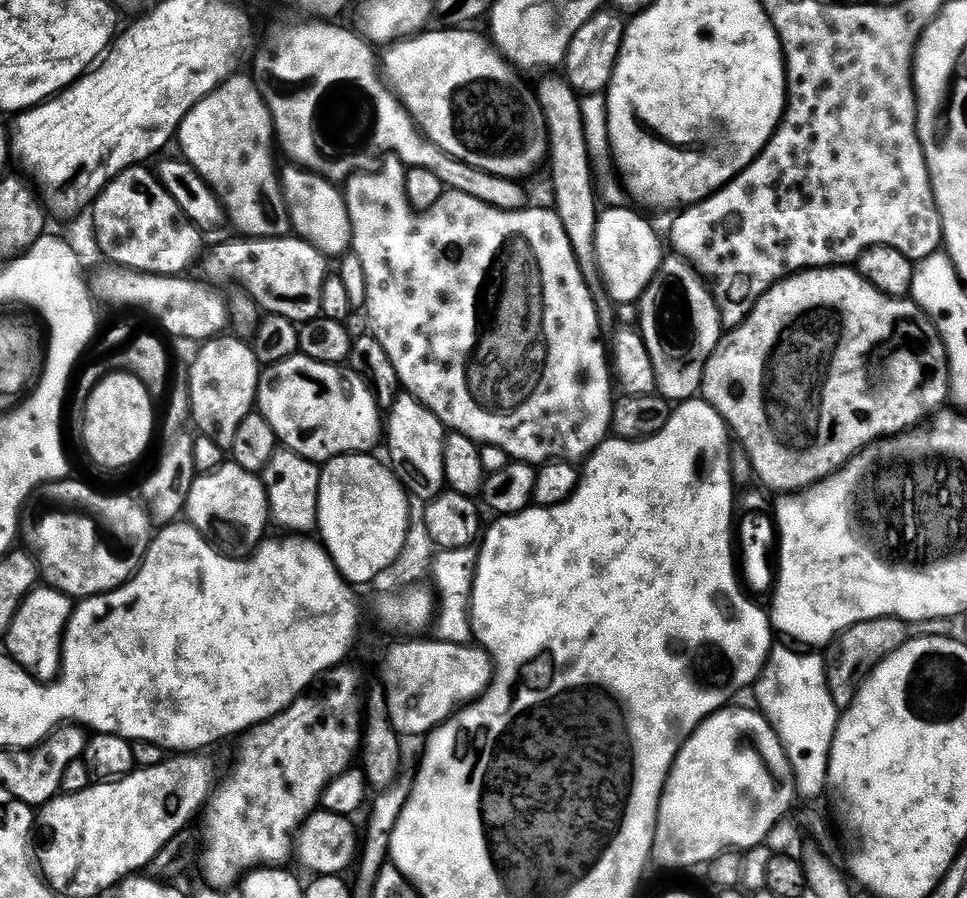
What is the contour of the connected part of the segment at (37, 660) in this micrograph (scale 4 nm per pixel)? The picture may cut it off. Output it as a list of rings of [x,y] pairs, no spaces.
[[[37,586],[22,601],[18,614],[10,622],[10,630],[3,637],[7,655],[31,679],[51,682],[60,675],[60,659],[64,653],[64,632],[68,628],[68,619],[72,616],[73,597],[56,588]]]

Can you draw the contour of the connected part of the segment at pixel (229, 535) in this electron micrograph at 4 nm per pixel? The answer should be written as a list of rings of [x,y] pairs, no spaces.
[[[226,462],[218,470],[197,475],[194,486],[190,486],[186,520],[225,553],[237,558],[247,557],[260,547],[266,536],[264,531],[270,527],[268,496],[263,479],[255,472],[242,470],[242,466],[238,466],[235,462]]]

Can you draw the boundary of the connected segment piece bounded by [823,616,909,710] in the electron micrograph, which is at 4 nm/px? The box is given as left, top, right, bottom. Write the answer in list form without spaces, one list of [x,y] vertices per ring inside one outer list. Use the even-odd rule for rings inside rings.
[[[893,616],[874,618],[866,622],[858,622],[850,626],[841,636],[827,645],[823,653],[826,682],[830,690],[830,698],[834,698],[834,706],[841,710],[849,708],[854,702],[856,691],[864,683],[864,679],[872,673],[883,660],[890,658],[894,650],[898,650],[909,640],[908,625],[905,621]]]

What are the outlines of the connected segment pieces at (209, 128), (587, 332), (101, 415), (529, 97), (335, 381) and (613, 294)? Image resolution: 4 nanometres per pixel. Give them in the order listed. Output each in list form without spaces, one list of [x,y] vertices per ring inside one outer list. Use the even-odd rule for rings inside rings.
[[[237,74],[228,80],[218,90],[210,93],[206,98],[202,98],[202,102],[198,102],[194,106],[194,110],[190,110],[190,114],[186,114],[186,118],[180,123],[180,130],[178,133],[178,145],[182,151],[183,159],[187,160],[192,165],[192,169],[200,175],[201,178],[209,184],[215,192],[216,197],[224,203],[224,210],[230,224],[240,231],[239,235],[244,238],[251,238],[254,240],[274,240],[280,237],[287,237],[292,232],[292,220],[288,216],[288,204],[284,200],[284,185],[280,182],[280,172],[276,168],[276,152],[274,145],[277,143],[276,128],[272,125],[272,115],[266,106],[266,102],[260,93],[259,83],[255,79],[252,80],[245,74]]]
[[[391,155],[383,157],[382,163],[375,170],[371,172],[361,172],[355,176],[351,176],[346,182],[348,213],[350,214],[350,222],[352,223],[351,251],[358,259],[360,259],[362,266],[366,270],[366,286],[368,287],[366,313],[368,312],[368,320],[372,323],[370,332],[371,335],[376,337],[378,342],[382,342],[382,350],[386,350],[390,362],[394,362],[394,370],[400,379],[401,389],[418,398],[418,402],[422,402],[422,404],[430,410],[434,410],[434,414],[438,414],[438,418],[444,423],[445,429],[457,432],[458,434],[466,434],[466,438],[476,441],[476,443],[481,446],[488,445],[490,447],[498,447],[499,450],[504,450],[513,461],[520,461],[523,464],[533,466],[543,466],[551,461],[580,462],[591,456],[592,453],[595,452],[605,440],[609,439],[610,436],[614,407],[614,395],[612,396],[612,388],[614,392],[614,372],[610,367],[610,352],[606,347],[606,340],[603,340],[603,338],[600,337],[600,335],[602,335],[602,329],[600,326],[598,310],[596,309],[596,303],[590,294],[590,290],[586,286],[586,278],[582,276],[582,270],[578,264],[574,246],[570,244],[570,238],[562,226],[560,215],[551,207],[532,208],[533,206],[528,206],[518,212],[498,210],[486,202],[478,202],[478,198],[470,198],[470,194],[462,194],[461,192],[451,193],[450,199],[447,201],[447,204],[449,203],[448,208],[452,212],[433,210],[429,213],[417,214],[410,206],[408,195],[406,194],[407,177],[406,165],[396,156]]]
[[[109,372],[107,376],[95,381],[96,389],[88,396],[88,405],[84,408],[84,448],[88,451],[88,456],[100,468],[128,468],[131,464],[136,464],[144,456],[144,451],[152,444],[152,431],[158,428],[158,412],[152,409],[154,397],[148,393],[146,386],[136,376],[132,376],[129,372]]]
[[[425,30],[409,39],[399,41],[391,46],[385,47],[382,52],[382,76],[389,88],[396,94],[396,99],[403,104],[412,116],[412,122],[427,136],[430,142],[434,142],[446,154],[450,154],[456,160],[466,162],[472,168],[476,168],[479,172],[489,172],[495,176],[505,176],[508,180],[516,180],[524,178],[520,176],[528,176],[540,163],[547,161],[550,156],[548,146],[548,123],[544,117],[544,112],[540,108],[540,101],[537,93],[532,92],[519,80],[517,73],[509,66],[508,62],[482,37],[474,30],[439,30],[440,32],[432,32],[433,30]]]
[[[301,352],[261,371],[256,406],[260,415],[274,427],[277,441],[283,447],[317,464],[346,453],[371,453],[382,438],[382,410],[358,374],[341,365],[316,361]]]
[[[605,207],[596,217],[596,253],[598,254],[598,266],[604,279],[604,289],[607,290],[613,305],[635,305],[644,291],[652,287],[652,279],[658,274],[660,263],[665,258],[666,248],[660,245],[660,236],[652,229],[648,220],[643,220],[636,212],[631,212],[631,207],[622,208]]]

